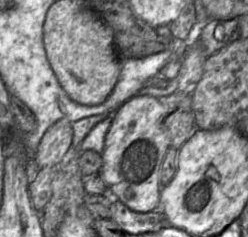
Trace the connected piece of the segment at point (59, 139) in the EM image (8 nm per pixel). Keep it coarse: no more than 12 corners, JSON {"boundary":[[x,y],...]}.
{"boundary":[[72,123],[47,129],[33,154],[40,169],[57,166],[70,149]]}

